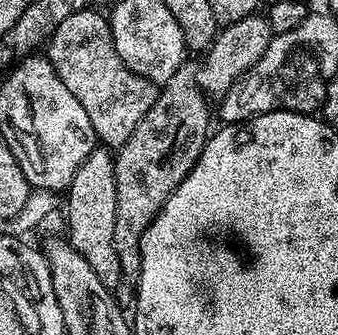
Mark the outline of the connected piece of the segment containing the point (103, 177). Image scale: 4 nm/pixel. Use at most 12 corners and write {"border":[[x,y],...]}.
{"border":[[94,148],[67,191],[67,241],[106,288],[115,252],[114,155]]}

